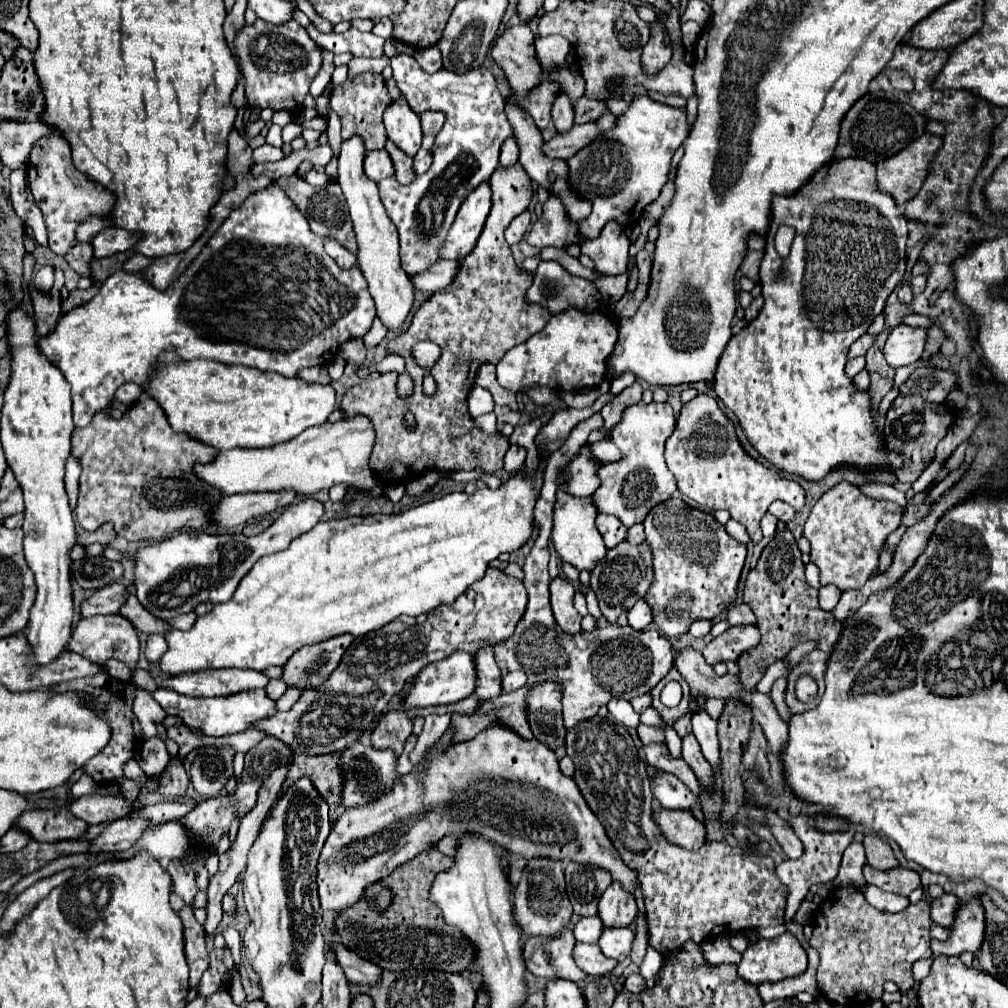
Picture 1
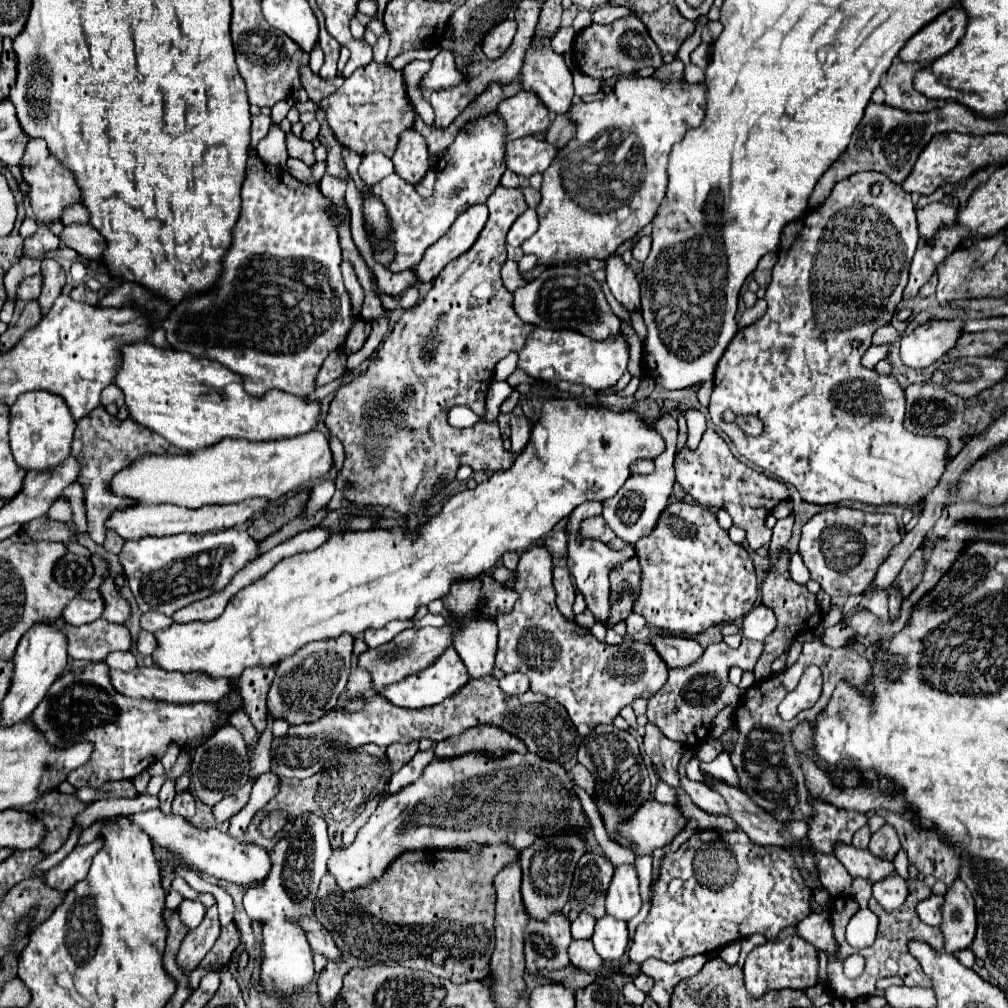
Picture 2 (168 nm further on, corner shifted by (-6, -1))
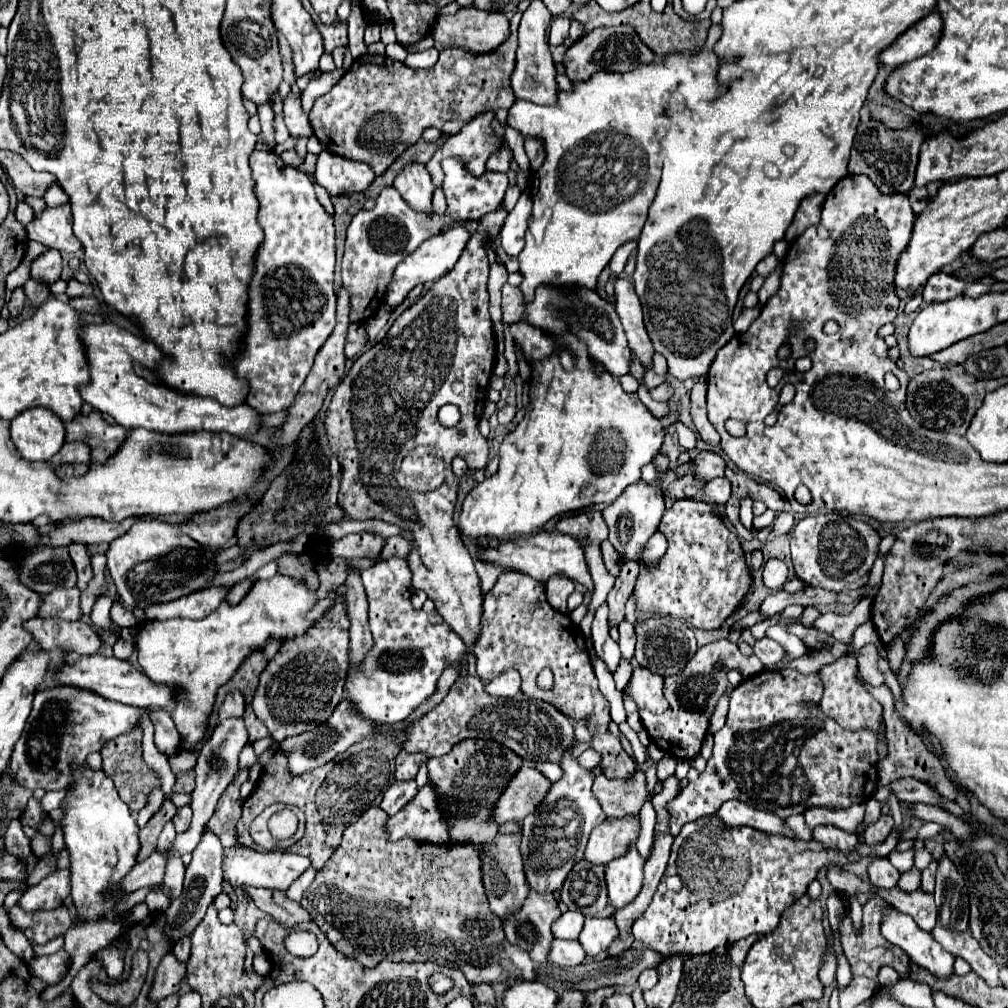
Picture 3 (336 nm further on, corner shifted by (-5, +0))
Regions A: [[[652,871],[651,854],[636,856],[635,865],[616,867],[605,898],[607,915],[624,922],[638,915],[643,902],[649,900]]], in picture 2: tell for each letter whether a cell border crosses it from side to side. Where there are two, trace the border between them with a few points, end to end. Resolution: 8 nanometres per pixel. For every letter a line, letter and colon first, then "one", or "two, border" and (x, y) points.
A: two, border (635, 865), (634, 868), (639, 878), (640, 896), (644, 900)

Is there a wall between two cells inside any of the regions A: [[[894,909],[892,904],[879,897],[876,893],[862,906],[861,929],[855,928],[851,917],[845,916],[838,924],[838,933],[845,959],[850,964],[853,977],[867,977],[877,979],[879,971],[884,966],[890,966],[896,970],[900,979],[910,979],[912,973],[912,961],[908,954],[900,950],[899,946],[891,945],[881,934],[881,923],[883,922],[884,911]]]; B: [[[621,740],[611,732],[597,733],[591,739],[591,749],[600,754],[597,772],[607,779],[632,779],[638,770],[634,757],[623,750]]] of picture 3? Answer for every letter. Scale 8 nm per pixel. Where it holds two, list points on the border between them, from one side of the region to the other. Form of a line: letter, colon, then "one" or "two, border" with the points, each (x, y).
A: one
B: one

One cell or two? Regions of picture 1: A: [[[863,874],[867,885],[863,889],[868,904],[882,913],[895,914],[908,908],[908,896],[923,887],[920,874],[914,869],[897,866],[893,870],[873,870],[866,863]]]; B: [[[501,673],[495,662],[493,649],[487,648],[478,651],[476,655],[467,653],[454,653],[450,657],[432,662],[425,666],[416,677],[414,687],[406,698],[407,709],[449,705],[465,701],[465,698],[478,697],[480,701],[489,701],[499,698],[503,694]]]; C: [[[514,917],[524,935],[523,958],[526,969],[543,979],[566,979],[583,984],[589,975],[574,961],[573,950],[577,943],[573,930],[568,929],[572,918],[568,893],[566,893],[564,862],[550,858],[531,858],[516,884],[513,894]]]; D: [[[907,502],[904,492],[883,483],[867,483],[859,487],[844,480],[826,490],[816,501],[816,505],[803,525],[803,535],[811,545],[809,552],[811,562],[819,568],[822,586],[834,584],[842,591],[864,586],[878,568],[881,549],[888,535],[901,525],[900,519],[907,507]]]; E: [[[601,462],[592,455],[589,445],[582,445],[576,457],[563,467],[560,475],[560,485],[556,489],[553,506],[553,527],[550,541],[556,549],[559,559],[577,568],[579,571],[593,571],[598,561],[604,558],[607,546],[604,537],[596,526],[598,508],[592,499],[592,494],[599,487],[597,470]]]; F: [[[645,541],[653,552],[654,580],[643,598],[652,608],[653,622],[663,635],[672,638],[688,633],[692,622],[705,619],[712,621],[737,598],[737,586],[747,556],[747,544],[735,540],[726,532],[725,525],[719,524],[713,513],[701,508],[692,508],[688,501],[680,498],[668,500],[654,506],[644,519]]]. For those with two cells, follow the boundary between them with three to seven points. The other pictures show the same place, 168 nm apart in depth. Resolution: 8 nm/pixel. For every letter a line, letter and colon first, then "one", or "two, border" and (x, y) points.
A: two, border (867, 885), (873, 884), (885, 891), (899, 893), (906, 897)
B: two, border (474, 655), (473, 658), (476, 662), (476, 688), (473, 691), (474, 695)
C: two, border (567, 929), (563, 929), (552, 937), (524, 937)
D: two, border (860, 487), (859, 489), (865, 495), (874, 499), (894, 501), (903, 510)
E: two, border (560, 482), (566, 486), (566, 490), (569, 493), (576, 496), (591, 496)
F: one

